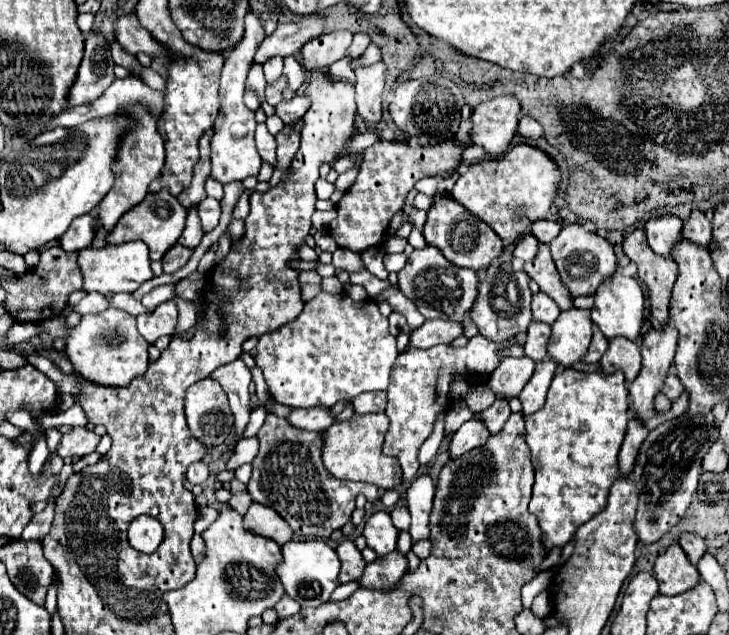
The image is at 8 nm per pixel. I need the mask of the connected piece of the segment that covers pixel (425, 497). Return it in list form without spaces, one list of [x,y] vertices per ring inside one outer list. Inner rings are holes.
[[[427,475],[417,477],[409,489],[407,489],[407,509],[411,513],[411,543],[417,543],[421,539],[429,539],[429,513],[433,505],[435,487],[433,481]]]

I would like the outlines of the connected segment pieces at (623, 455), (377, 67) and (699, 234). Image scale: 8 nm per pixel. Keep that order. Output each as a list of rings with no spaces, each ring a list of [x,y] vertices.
[[[633,413],[629,415],[629,425],[627,425],[627,435],[619,451],[619,469],[621,475],[629,475],[633,471],[633,463],[637,457],[637,451],[641,447],[641,441],[645,441],[649,429],[647,425],[641,425],[641,421],[633,421]]]
[[[379,61],[375,65],[355,71],[357,75],[357,113],[363,119],[377,123],[381,119],[381,95],[385,85],[385,65]]]
[[[693,209],[689,219],[683,221],[683,229],[681,229],[681,235],[697,245],[703,245],[703,247],[709,247],[711,243],[711,221],[709,217],[699,211],[699,209]]]

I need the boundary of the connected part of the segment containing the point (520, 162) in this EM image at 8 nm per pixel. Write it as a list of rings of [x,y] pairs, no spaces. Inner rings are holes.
[[[529,145],[511,147],[501,159],[481,161],[469,167],[453,187],[453,197],[473,215],[483,219],[507,245],[515,245],[537,219],[545,219],[557,197],[559,167],[539,149]]]

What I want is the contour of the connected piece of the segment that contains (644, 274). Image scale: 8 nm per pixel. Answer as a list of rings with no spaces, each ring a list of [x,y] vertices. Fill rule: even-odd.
[[[643,229],[631,231],[623,241],[623,253],[637,265],[639,279],[647,285],[649,291],[649,311],[655,327],[667,325],[669,317],[669,299],[671,289],[677,279],[677,265],[671,257],[655,255],[649,245]]]

